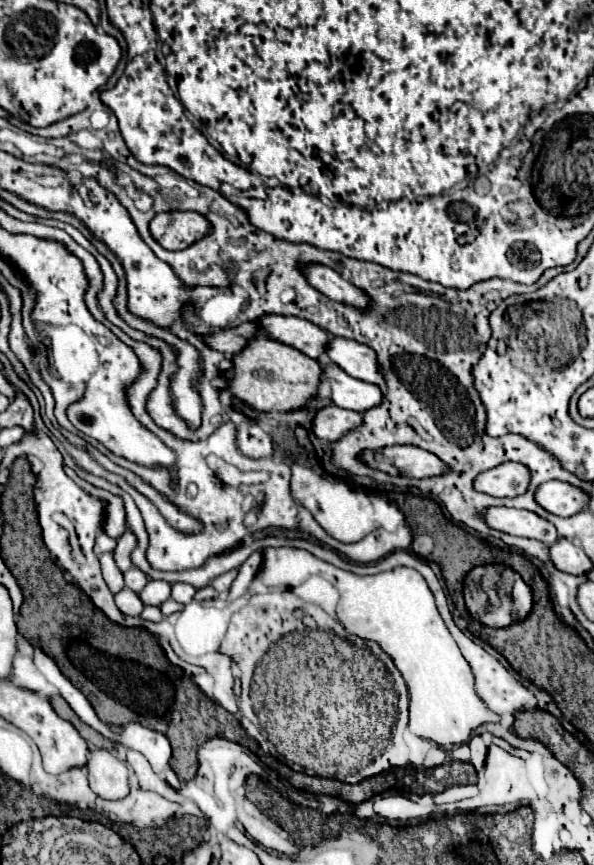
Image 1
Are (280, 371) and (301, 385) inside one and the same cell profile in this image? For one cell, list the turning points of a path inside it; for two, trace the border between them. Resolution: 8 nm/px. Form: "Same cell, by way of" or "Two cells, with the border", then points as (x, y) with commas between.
Same cell, by way of (287, 386)

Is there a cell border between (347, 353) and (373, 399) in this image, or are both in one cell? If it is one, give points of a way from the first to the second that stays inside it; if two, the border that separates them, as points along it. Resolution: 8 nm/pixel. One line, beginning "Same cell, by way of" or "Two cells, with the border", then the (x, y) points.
Two cells, with the border (328, 360), (343, 369), (347, 375), (382, 388)

